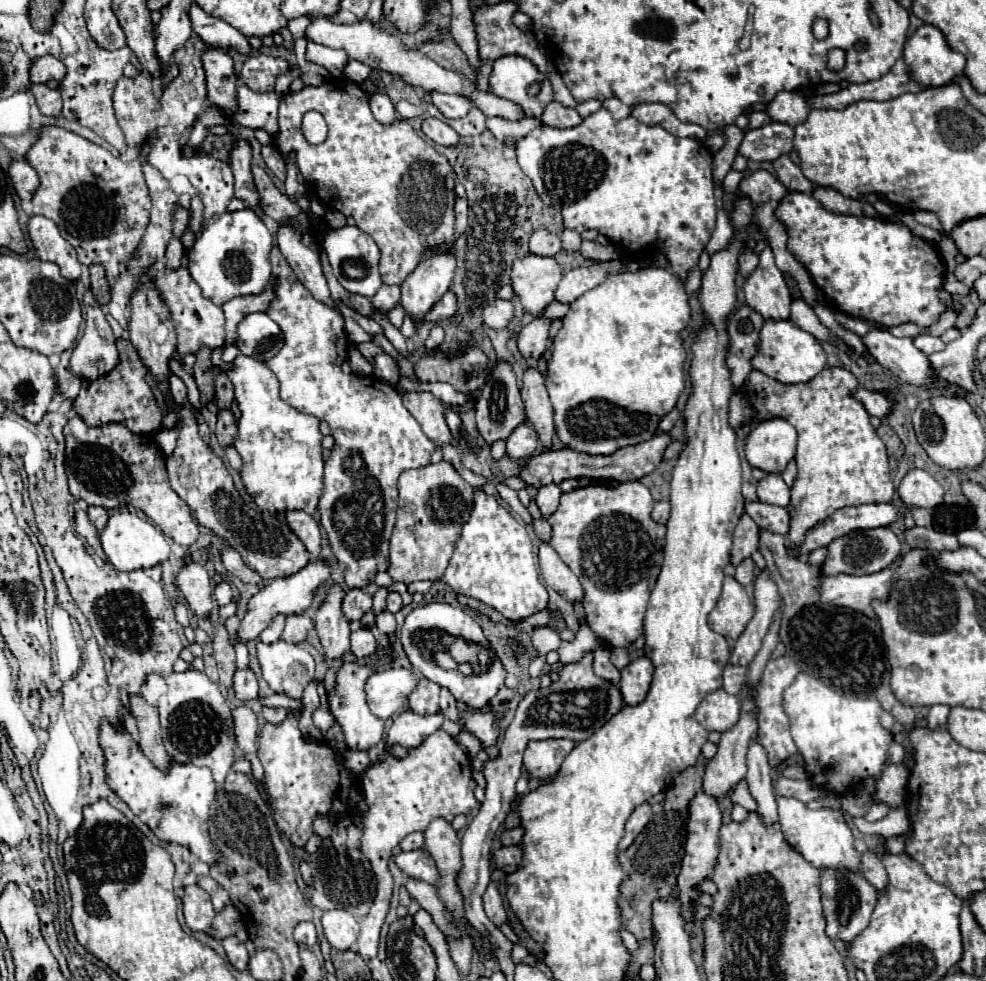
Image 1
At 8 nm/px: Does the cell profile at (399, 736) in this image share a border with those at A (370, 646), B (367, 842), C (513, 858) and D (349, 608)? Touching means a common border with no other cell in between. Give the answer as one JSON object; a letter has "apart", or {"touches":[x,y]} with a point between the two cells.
{"A":"apart","B":{"touches":[423,738]},"C":"apart","D":"apart"}

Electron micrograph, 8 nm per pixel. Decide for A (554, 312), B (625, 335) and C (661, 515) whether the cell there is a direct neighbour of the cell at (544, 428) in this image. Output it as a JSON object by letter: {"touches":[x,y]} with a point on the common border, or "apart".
{"A":"apart","B":{"touches":[551,403]},"C":"apart"}

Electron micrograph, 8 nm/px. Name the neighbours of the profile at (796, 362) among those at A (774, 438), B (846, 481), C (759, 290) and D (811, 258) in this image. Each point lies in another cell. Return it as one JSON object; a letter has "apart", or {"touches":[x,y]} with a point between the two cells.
{"A":"apart","B":{"touches":[787,383]},"C":{"touches":[777,320]},"D":"apart"}

